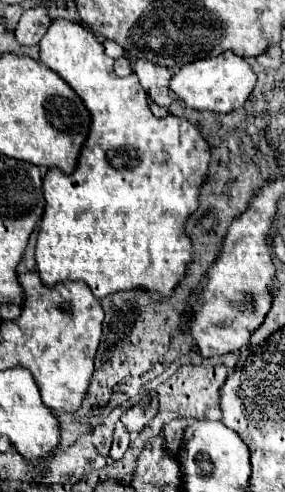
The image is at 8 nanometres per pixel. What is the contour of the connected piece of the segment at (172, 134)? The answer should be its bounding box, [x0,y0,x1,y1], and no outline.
[36,18,210,302]

